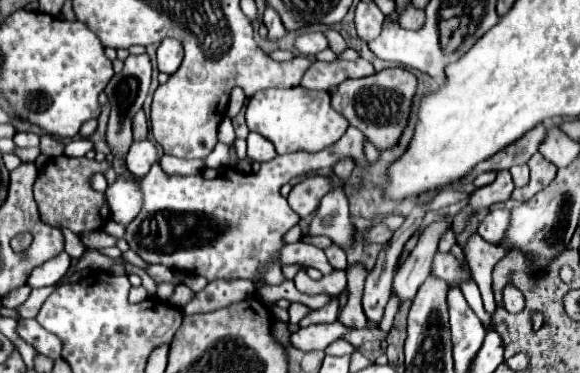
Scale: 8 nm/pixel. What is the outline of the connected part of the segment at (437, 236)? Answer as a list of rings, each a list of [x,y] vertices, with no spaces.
[[[447,215],[433,221],[425,227],[425,231],[419,237],[419,243],[411,251],[411,255],[405,259],[403,267],[397,271],[393,279],[393,291],[399,295],[401,301],[413,299],[421,283],[429,277],[429,269],[433,263],[433,253],[437,253],[437,245],[443,237],[443,233],[451,227],[447,221]]]

